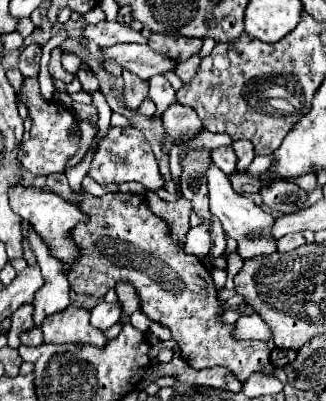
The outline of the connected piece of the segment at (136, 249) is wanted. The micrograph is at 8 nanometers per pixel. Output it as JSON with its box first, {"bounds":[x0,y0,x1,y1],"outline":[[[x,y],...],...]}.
{"bounds":[47,173,275,381],"outline":[[[65,173],[47,175],[47,187],[65,201],[75,203],[89,217],[89,221],[77,223],[71,229],[71,239],[81,253],[69,267],[69,285],[77,295],[103,297],[115,283],[127,281],[135,285],[139,293],[141,311],[151,321],[159,321],[171,329],[183,359],[191,363],[193,369],[219,365],[229,369],[239,381],[245,381],[253,371],[275,371],[269,363],[269,347],[265,341],[247,343],[231,337],[231,325],[219,321],[221,309],[209,271],[195,255],[187,255],[183,247],[171,241],[169,227],[149,211],[143,195],[125,195],[117,191],[93,197],[87,191],[75,193]]]}

